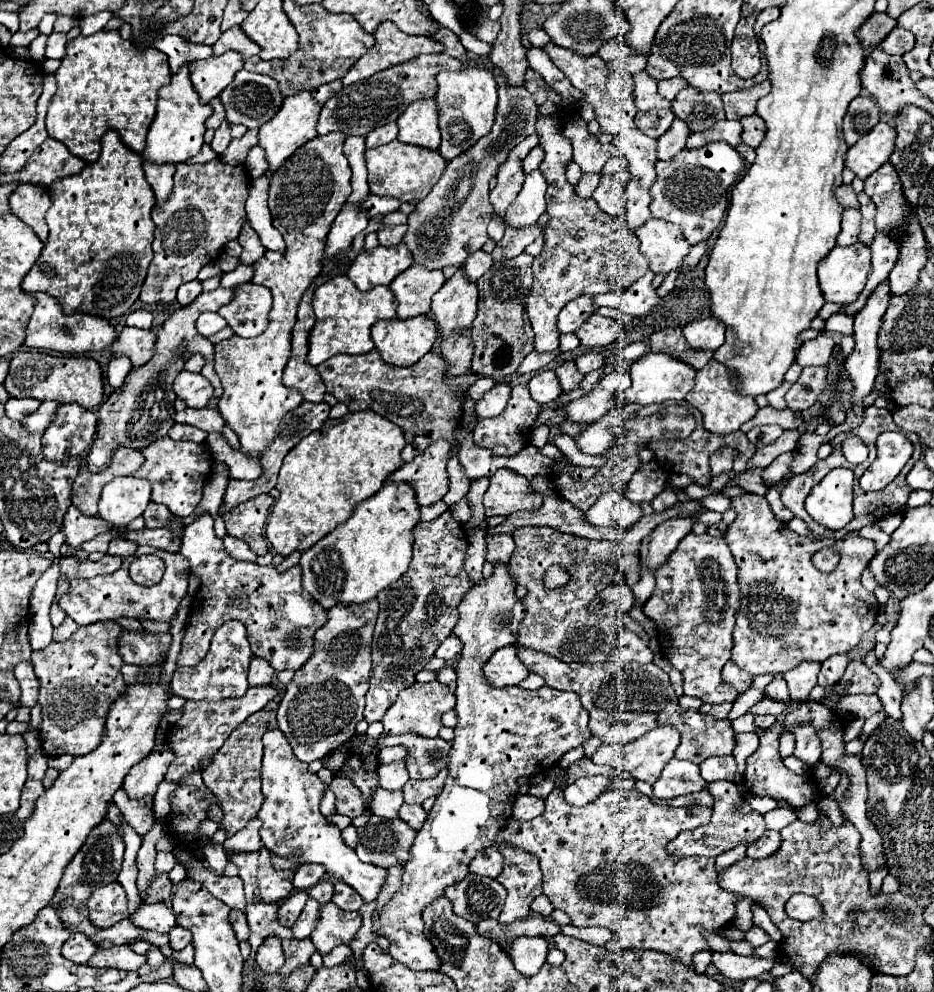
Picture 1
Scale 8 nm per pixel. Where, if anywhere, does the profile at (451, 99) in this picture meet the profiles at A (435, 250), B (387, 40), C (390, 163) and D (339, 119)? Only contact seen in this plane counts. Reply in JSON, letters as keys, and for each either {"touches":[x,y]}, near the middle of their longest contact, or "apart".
{"A":{"touches":[493,117]},"B":"apart","C":{"touches":[441,155]},"D":{"touches":[440,72]}}

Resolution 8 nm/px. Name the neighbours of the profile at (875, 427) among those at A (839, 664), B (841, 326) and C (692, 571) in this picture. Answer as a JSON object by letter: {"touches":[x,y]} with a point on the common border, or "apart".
{"A":"apart","B":"apart","C":"apart"}

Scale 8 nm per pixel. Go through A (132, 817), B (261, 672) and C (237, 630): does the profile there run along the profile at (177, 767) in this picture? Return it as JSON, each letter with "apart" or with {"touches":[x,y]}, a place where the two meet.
{"A":"apart","B":{"touches":[261,685]},"C":{"touches":[221,699]}}

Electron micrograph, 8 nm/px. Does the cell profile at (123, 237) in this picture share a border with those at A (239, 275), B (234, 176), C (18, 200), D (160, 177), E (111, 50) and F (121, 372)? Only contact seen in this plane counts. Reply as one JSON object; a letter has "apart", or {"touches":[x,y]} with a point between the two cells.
{"A":"apart","B":{"touches":[151,248]},"C":{"touches":[45,213]},"D":{"touches":[148,182]},"E":{"touches":[120,141]},"F":"apart"}

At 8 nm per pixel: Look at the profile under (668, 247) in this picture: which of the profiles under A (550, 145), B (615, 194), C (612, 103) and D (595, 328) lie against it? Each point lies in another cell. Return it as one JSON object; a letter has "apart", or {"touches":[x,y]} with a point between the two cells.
{"A":{"touches":[639,248]},"B":"apart","C":{"touches":[643,223]},"D":"apart"}

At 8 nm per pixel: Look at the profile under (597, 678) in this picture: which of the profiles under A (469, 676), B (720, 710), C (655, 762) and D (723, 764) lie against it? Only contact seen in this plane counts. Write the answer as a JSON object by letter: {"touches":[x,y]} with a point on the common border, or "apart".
{"A":{"touches":[578,699]},"B":{"touches":[712,716]},"C":{"touches":[648,732]},"D":{"touches":[716,756]}}

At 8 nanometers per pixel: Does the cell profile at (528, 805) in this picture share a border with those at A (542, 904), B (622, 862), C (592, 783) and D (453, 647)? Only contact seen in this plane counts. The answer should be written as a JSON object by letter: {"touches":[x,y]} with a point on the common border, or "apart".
{"A":"apart","B":{"touches":[533,817]},"C":"apart","D":"apart"}

